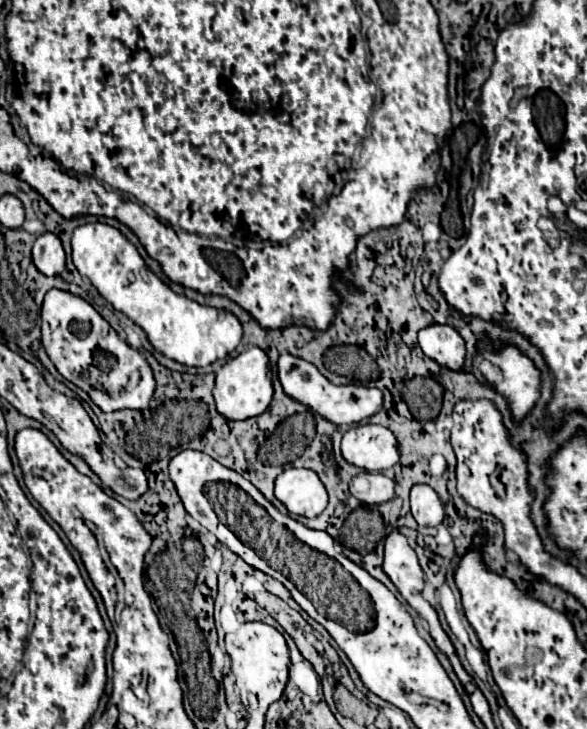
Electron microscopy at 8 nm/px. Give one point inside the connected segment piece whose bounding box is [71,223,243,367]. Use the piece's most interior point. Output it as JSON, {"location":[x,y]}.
{"location":[193,335]}

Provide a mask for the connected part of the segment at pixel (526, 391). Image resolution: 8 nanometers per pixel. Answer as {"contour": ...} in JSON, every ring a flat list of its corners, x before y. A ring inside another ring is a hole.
{"contour":[[481,343,481,353,501,369,503,379,495,389,507,397,513,417,521,419,527,415,539,399,539,371,535,365,515,347,505,347,497,353,489,345]]}

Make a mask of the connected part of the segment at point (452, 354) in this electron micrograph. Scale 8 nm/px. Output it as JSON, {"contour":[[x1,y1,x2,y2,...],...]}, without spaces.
{"contour":[[429,325,419,331,419,347,423,353,451,371,465,367,465,341,451,325]]}

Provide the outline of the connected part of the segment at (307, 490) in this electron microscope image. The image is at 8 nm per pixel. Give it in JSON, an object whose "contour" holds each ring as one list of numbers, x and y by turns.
{"contour":[[285,467,275,481,275,497,289,513,309,519,327,507,327,491,311,469]]}

